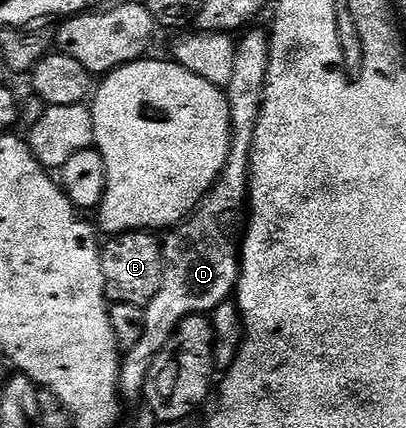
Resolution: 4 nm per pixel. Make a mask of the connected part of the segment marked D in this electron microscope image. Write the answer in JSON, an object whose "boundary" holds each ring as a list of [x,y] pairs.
{"boundary":[[[247,29],[238,36],[235,45],[235,56],[233,57],[233,77],[229,77],[229,85],[225,88],[225,94],[227,97],[227,104],[229,105],[229,117],[231,118],[231,148],[229,149],[229,157],[227,158],[227,164],[225,169],[217,177],[215,184],[211,186],[211,190],[208,191],[200,203],[197,204],[194,211],[183,220],[182,223],[178,223],[173,228],[170,228],[166,232],[165,238],[162,240],[163,245],[163,276],[161,277],[161,289],[157,289],[157,297],[153,297],[153,301],[148,303],[143,308],[143,316],[145,317],[145,333],[141,333],[141,341],[137,341],[137,345],[133,345],[133,349],[129,349],[121,359],[121,366],[119,368],[119,390],[122,398],[135,399],[144,394],[147,386],[147,374],[151,368],[151,363],[157,357],[157,353],[161,353],[161,349],[165,349],[165,345],[171,340],[175,330],[179,328],[180,323],[187,319],[191,315],[207,315],[211,313],[214,307],[219,307],[227,298],[236,294],[239,286],[239,260],[241,258],[241,240],[245,234],[245,212],[249,207],[249,184],[251,181],[251,150],[253,149],[253,137],[257,133],[257,121],[261,117],[261,105],[263,104],[263,94],[265,93],[265,85],[267,84],[267,74],[269,73],[269,57],[271,56],[271,36],[266,30],[263,31],[251,31],[255,29]]]}

